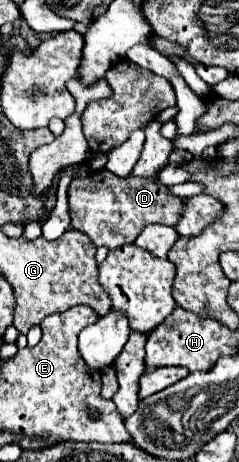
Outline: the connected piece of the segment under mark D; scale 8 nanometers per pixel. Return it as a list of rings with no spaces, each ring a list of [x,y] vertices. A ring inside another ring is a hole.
[[[106,169],[94,171],[88,177],[78,177],[68,187],[68,205],[72,227],[84,231],[96,247],[118,249],[126,243],[134,243],[138,233],[150,223],[162,225],[178,225],[178,217],[182,217],[182,209],[186,203],[170,195],[170,187],[162,185],[158,175],[154,177],[118,177]]]

